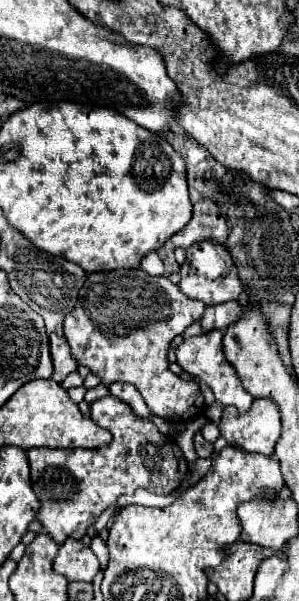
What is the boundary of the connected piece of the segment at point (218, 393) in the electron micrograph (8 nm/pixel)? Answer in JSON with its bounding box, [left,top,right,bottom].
[177,331,253,411]

